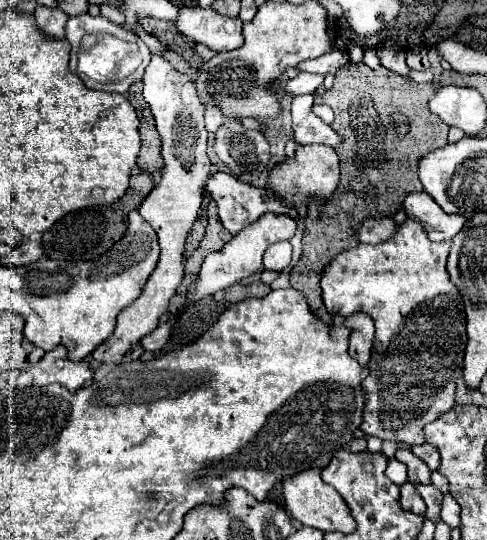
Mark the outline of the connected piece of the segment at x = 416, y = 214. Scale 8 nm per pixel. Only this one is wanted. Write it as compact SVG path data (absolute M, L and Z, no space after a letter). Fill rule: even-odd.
M426 192L408 194L402 208L410 220L422 224L432 242L452 240L466 222L466 218L460 214L446 214Z

